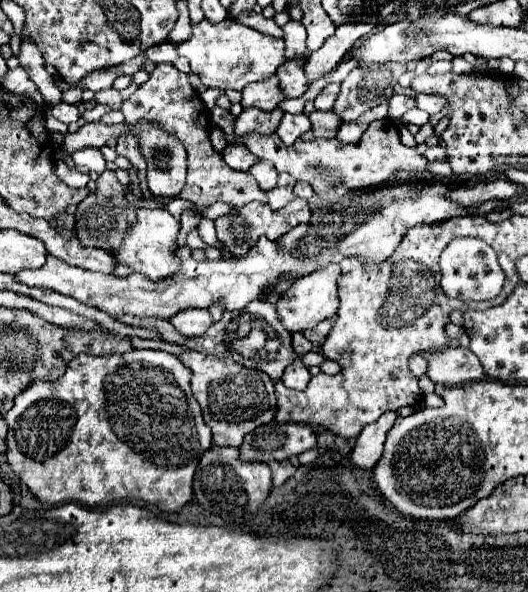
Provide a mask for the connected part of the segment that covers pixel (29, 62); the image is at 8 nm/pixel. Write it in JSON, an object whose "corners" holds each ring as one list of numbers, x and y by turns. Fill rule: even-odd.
{"corners":[[24,34,21,35,20,66,29,71,30,79,35,83,45,102,57,105,62,102,62,92,53,82,53,78,44,67,44,59,37,46]]}

